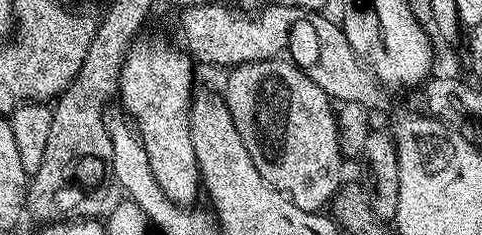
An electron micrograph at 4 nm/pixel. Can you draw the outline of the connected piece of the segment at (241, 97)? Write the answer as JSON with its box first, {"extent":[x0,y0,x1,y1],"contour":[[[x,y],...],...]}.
{"extent":[221,57,345,212],"contour":[[[286,57],[242,63],[239,67],[230,68],[226,75],[227,84],[221,87],[221,94],[229,105],[229,113],[233,113],[233,125],[237,125],[237,133],[241,133],[245,149],[249,149],[249,157],[253,157],[253,165],[257,165],[257,173],[261,173],[273,189],[289,197],[297,209],[322,212],[341,186],[339,174],[345,163],[345,156],[340,150],[337,111],[331,98]]]}

